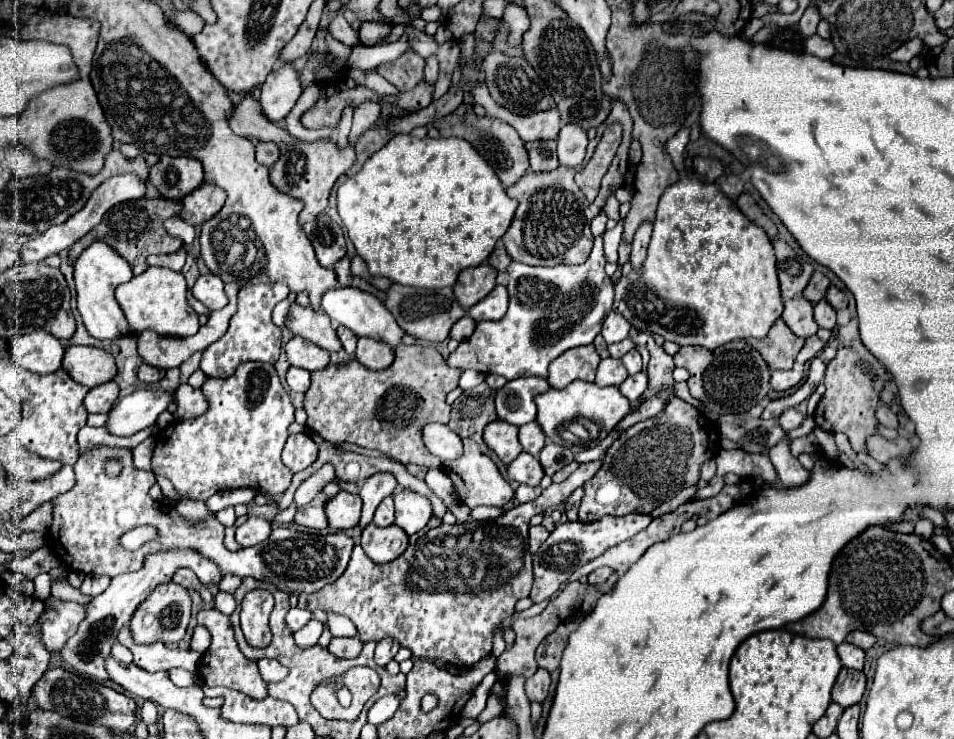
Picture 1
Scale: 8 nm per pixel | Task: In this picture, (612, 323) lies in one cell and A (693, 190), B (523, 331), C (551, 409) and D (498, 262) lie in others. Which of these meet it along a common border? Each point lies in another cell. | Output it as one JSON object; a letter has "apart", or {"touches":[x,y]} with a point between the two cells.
{"A":{"touches":[623,317]},"B":{"touches":[602,321]},"C":"apart","D":"apart"}

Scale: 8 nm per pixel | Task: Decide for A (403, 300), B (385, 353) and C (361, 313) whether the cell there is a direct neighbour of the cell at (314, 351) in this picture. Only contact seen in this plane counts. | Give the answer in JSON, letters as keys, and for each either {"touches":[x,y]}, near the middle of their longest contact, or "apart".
{"A":"apart","B":"apart","C":"apart"}

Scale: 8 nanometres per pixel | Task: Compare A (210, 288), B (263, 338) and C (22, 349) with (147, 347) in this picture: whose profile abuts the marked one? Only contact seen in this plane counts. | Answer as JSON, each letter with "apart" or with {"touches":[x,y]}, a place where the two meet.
{"A":{"touches":[227,300]},"B":{"touches":[228,323]},"C":"apart"}

